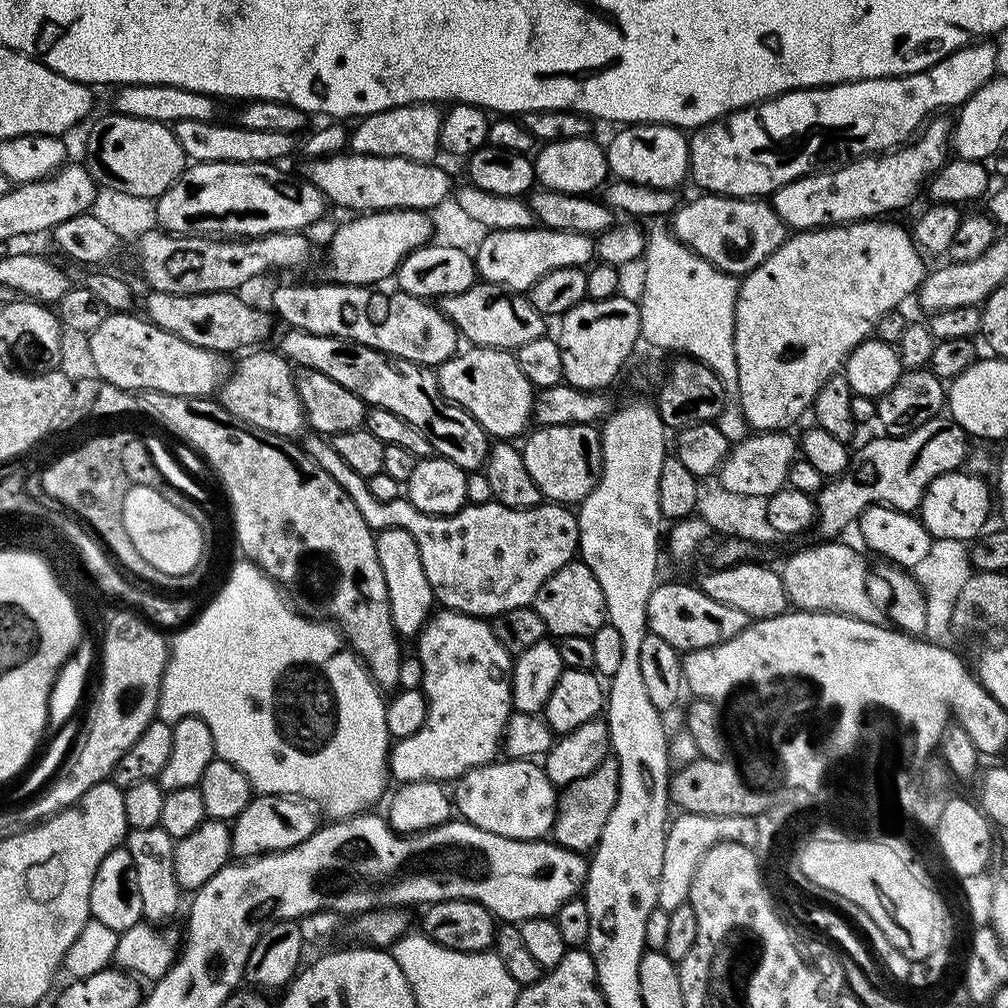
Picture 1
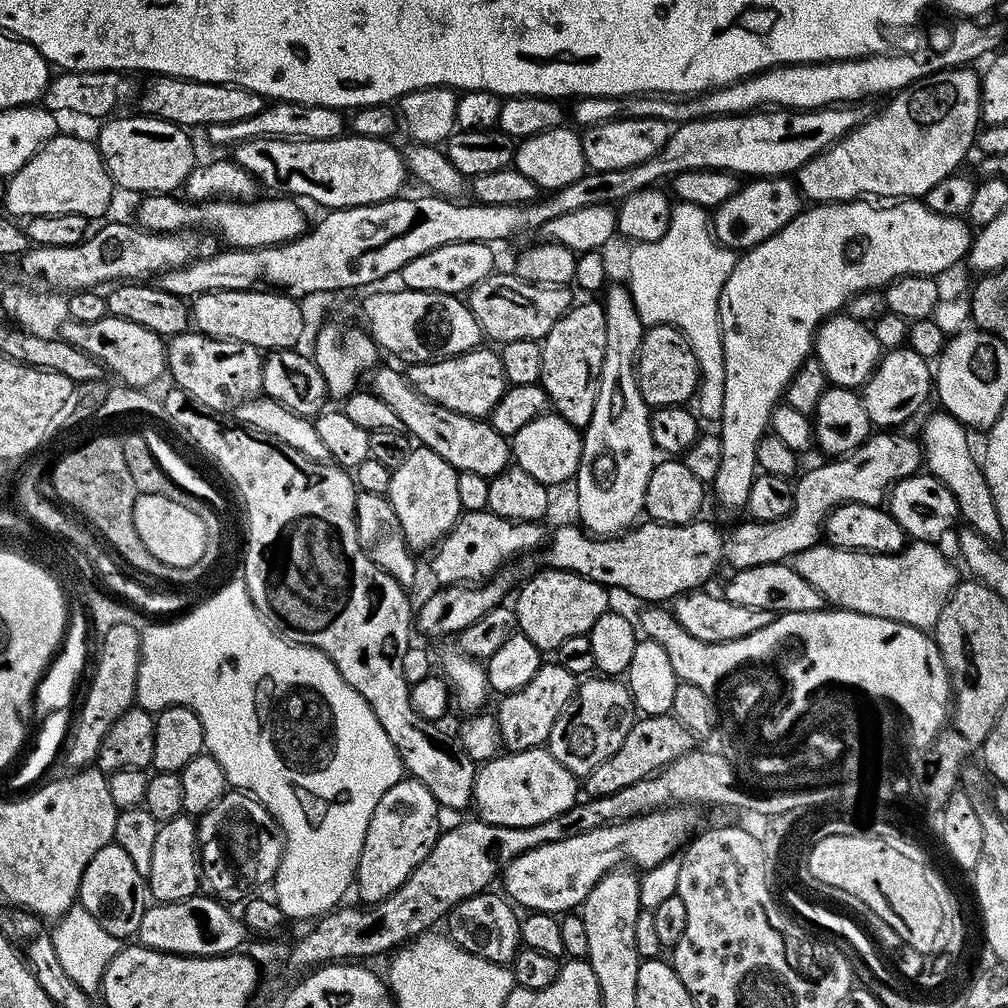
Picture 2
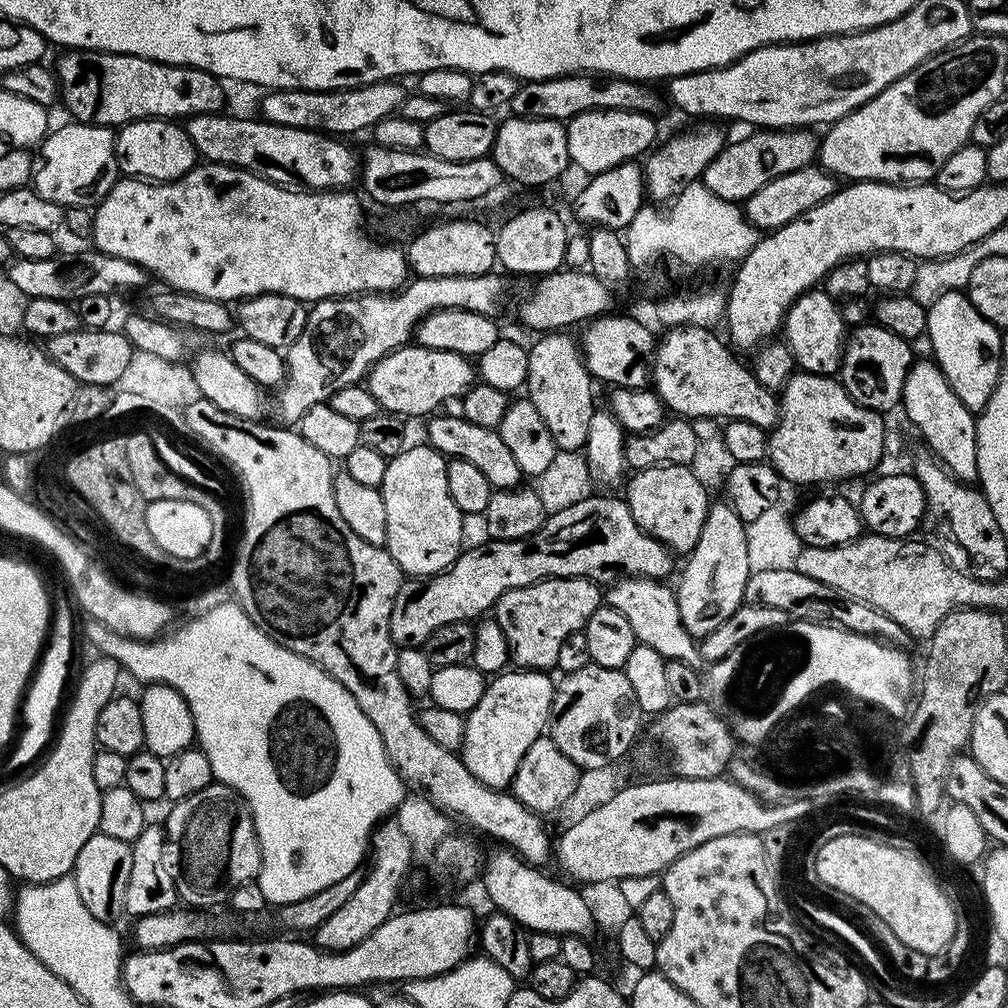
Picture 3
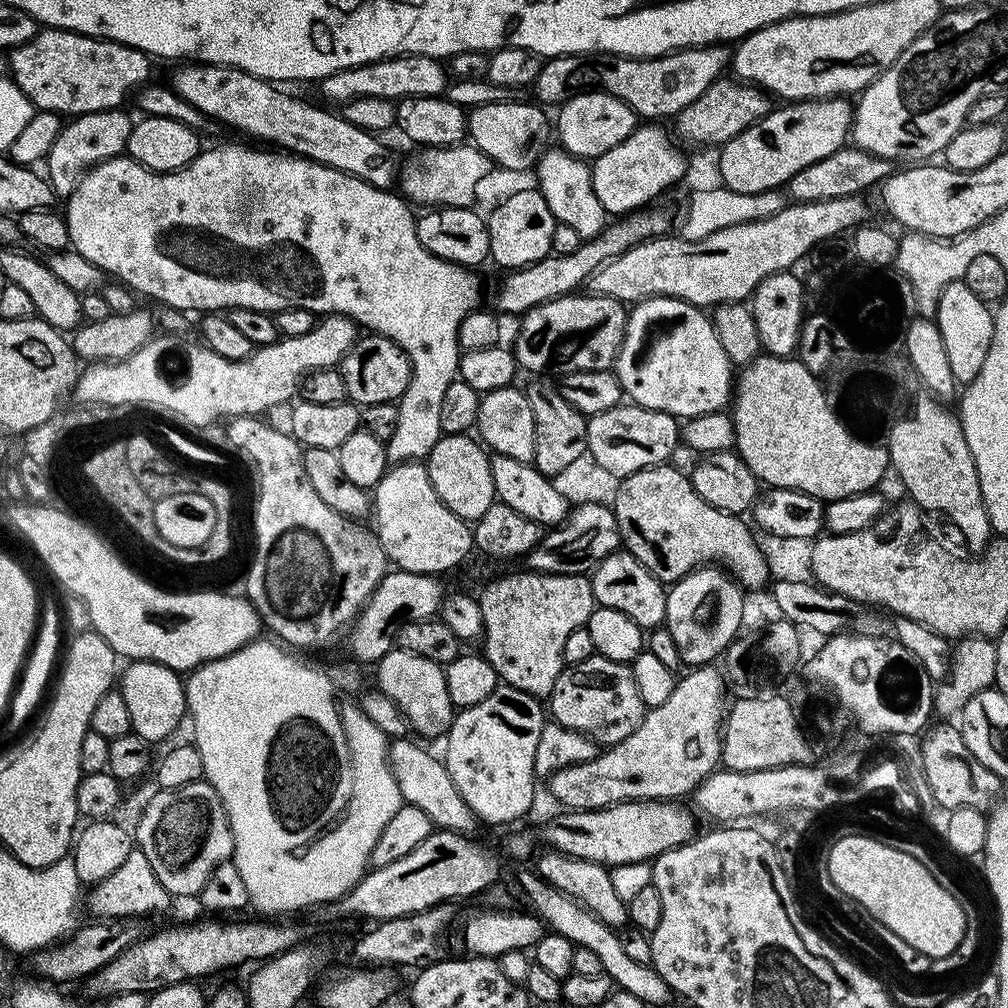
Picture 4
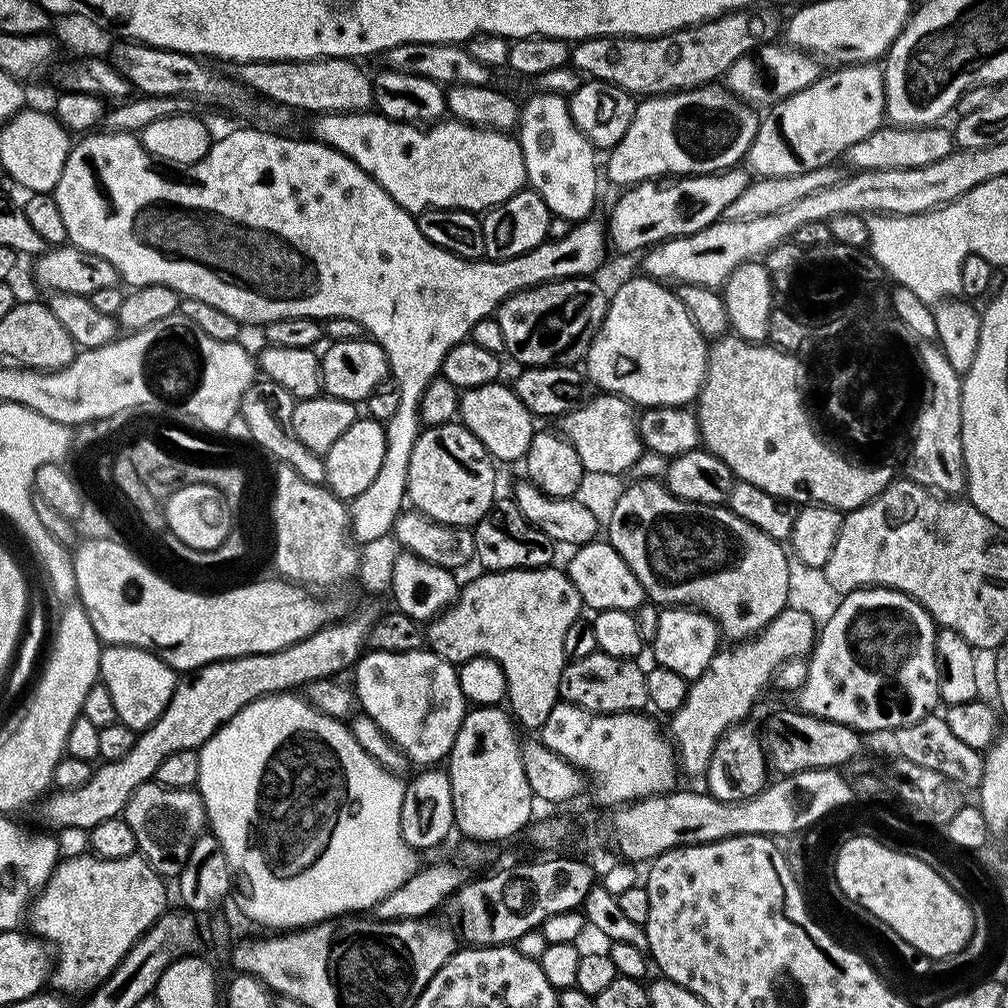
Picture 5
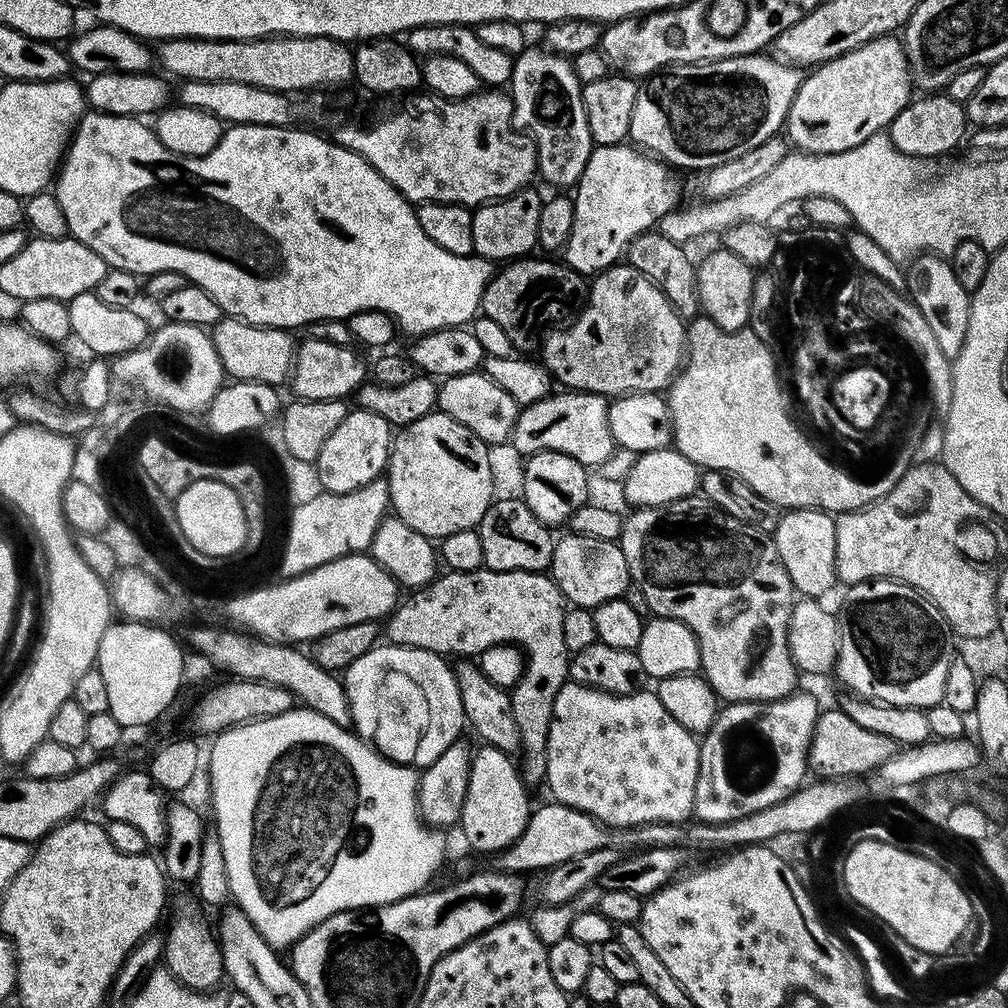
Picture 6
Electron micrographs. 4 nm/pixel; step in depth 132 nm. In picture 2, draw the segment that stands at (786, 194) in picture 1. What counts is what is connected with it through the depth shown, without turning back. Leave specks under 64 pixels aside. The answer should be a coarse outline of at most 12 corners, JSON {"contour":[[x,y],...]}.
{"contour":[[979,71],[901,88],[794,179],[816,204],[923,198],[973,151]]}

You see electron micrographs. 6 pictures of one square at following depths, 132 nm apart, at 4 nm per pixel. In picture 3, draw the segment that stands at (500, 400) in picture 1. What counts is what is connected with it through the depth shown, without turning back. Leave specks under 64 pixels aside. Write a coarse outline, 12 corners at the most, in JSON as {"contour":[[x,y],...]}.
{"contour":[[405,346],[370,369],[386,412],[413,418],[459,401],[474,364]]}

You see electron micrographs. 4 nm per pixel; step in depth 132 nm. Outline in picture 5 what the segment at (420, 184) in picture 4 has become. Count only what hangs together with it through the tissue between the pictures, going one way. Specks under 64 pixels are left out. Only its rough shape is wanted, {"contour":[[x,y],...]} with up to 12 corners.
{"contour":[[322,112],[315,139],[413,214],[480,214],[528,178],[519,139],[455,118]]}

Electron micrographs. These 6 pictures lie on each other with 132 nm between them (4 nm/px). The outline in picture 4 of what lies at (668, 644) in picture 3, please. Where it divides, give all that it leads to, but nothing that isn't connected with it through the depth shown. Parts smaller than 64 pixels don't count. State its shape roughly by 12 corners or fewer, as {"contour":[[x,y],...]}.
{"contour":[[627,550],[590,573],[597,605],[664,624],[665,585]]}

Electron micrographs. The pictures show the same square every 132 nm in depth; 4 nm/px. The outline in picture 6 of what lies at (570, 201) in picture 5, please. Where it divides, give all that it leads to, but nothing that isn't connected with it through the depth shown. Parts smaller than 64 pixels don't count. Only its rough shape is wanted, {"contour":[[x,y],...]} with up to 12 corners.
{"contour":[[515,57],[517,128],[539,179],[575,186],[594,147],[569,57]]}

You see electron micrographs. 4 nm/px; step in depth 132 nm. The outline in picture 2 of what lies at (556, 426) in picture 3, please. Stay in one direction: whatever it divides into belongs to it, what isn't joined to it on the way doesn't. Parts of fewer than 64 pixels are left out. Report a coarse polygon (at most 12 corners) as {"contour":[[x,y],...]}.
{"contour":[[603,303],[569,308],[540,346],[555,415],[594,414],[606,346]]}

